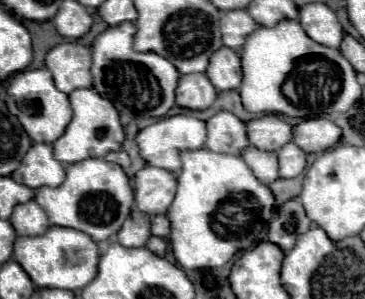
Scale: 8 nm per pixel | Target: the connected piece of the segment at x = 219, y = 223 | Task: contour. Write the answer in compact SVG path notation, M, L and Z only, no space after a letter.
M195 148L183 150L179 154L179 160L181 170L179 174L173 174L177 178L175 200L167 210L167 218L171 222L169 244L183 270L219 268L227 264L239 250L249 250L259 242L259 236L273 212L273 194L251 174L241 156L217 154L207 148Z

